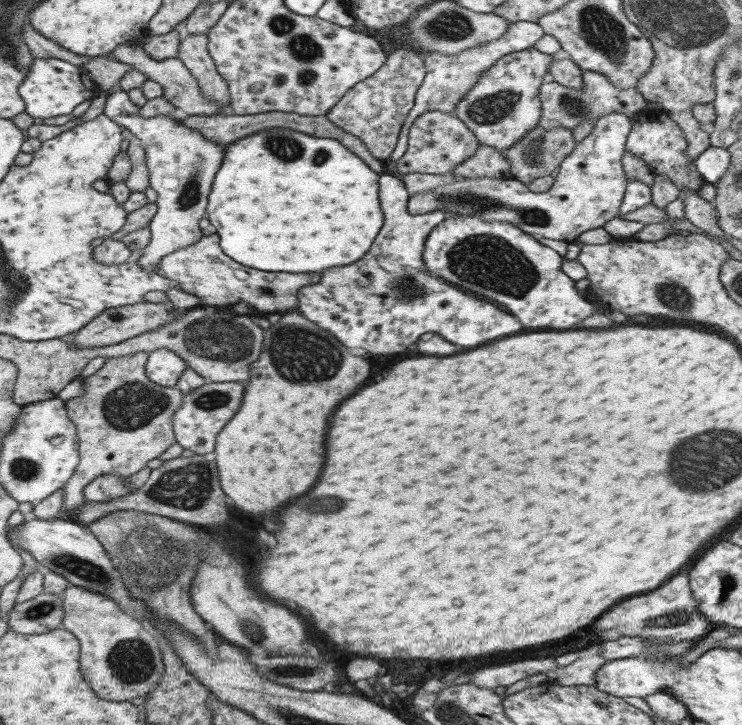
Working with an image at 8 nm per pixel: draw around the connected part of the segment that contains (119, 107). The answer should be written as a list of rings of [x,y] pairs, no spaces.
[[[116,87],[109,90],[108,94],[103,113],[112,120],[115,130],[130,133],[144,148],[148,186],[156,194],[154,203],[157,210],[148,224],[149,242],[136,261],[143,271],[157,273],[157,263],[161,263],[165,255],[192,245],[202,236],[197,222],[205,216],[207,195],[215,172],[223,160],[225,145],[213,143],[199,131],[181,125],[177,121],[179,118],[169,115],[141,117],[139,107],[131,103],[127,94]]]

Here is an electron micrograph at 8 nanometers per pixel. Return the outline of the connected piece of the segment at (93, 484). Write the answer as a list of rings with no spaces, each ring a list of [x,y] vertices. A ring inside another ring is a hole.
[[[113,473],[97,477],[83,487],[84,501],[89,503],[107,503],[131,494],[129,485],[125,485],[125,477]]]

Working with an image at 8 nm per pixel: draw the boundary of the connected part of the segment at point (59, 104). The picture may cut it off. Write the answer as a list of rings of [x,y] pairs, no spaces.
[[[33,57],[25,79],[17,88],[17,95],[24,104],[24,111],[31,118],[43,119],[69,115],[77,104],[85,100],[91,101],[97,96],[98,91],[94,82],[87,76],[86,70],[81,66],[59,59]]]

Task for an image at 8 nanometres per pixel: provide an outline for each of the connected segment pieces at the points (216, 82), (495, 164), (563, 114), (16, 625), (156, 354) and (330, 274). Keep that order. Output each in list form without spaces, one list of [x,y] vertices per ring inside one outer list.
[[[189,34],[179,41],[177,54],[185,68],[197,81],[200,92],[206,100],[219,103],[223,110],[230,109],[228,89],[225,80],[217,74],[214,62],[207,52],[206,34]]]
[[[478,144],[471,156],[453,167],[454,177],[479,178],[479,177],[506,177],[511,164],[504,158],[502,152],[493,147]]]
[[[582,71],[582,88],[579,91],[556,83],[551,81],[538,87],[538,97],[541,104],[538,125],[543,129],[552,129],[553,127],[572,129],[584,120],[594,122],[597,117],[613,111],[634,118],[645,107],[643,98],[636,88],[621,90],[615,87],[604,74],[597,71]]]
[[[43,592],[25,602],[13,604],[7,614],[7,629],[14,634],[40,635],[58,630],[63,620],[61,597]]]
[[[155,349],[147,353],[144,373],[149,381],[162,388],[173,388],[183,368],[187,368],[185,361],[167,349]]]
[[[379,175],[385,226],[381,226],[369,252],[353,266],[327,268],[319,284],[301,288],[297,294],[301,316],[335,336],[343,346],[363,348],[371,354],[399,354],[405,350],[403,346],[413,344],[425,332],[439,334],[443,340],[465,348],[521,332],[523,328],[513,316],[427,271],[421,261],[425,238],[445,215],[441,210],[411,215],[407,213],[407,200],[401,178]]]

